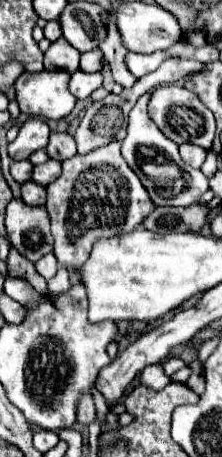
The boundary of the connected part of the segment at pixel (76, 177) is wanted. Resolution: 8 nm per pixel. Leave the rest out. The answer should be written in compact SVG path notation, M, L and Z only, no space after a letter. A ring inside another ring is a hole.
M111 141L85 155L63 161L63 173L47 185L47 211L55 237L55 257L67 269L81 267L95 241L135 231L155 209L147 189L121 157L121 143ZM89 227L89 229L87 229Z

